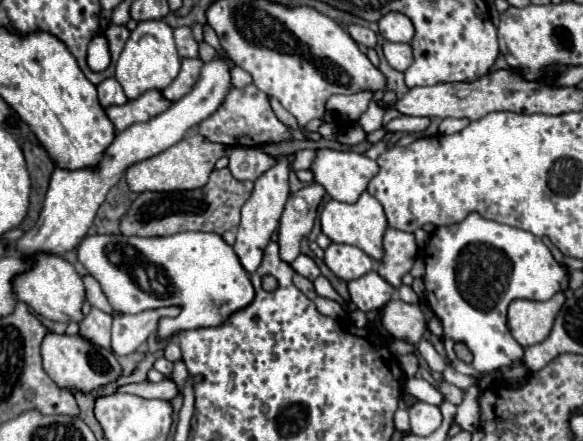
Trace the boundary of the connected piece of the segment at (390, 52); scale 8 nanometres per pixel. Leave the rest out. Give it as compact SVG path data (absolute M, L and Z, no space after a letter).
M384 43L384 57L396 71L406 71L412 63L412 49L406 43Z

